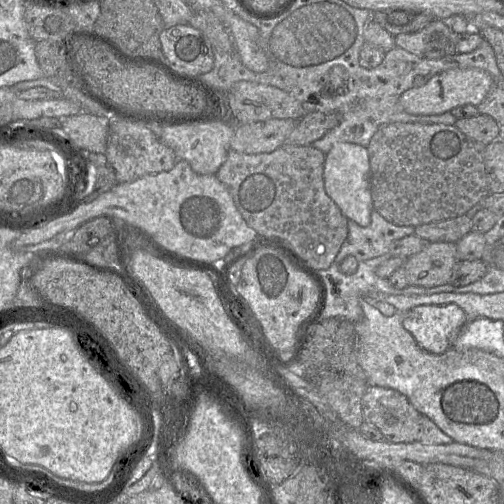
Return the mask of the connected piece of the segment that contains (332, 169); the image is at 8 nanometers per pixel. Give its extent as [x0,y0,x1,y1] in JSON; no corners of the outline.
[324,142,374,226]

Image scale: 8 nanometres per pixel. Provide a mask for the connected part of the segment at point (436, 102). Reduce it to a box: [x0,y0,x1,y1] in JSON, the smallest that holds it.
[399,68,495,115]

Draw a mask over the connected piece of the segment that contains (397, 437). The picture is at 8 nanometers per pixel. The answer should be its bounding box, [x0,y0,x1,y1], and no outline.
[362,385,422,443]

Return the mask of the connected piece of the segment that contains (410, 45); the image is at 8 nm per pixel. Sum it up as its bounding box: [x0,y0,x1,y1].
[396,19,459,59]

